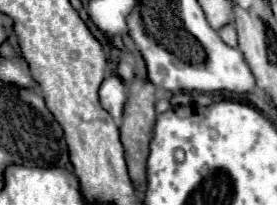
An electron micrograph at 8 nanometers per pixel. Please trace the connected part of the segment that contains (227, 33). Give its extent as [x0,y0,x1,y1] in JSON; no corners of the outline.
[218,23,238,47]

